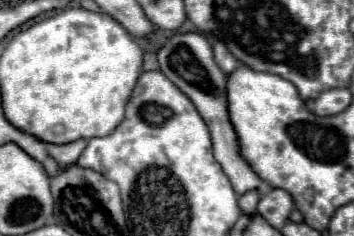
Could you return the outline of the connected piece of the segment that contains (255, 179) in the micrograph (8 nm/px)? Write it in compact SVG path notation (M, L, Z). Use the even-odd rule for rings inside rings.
M198 32L174 34L172 38L168 38L166 46L160 48L158 62L160 62L160 70L194 102L196 110L200 112L202 120L206 122L210 136L212 136L212 144L214 144L214 158L222 164L222 170L228 174L236 194L242 196L250 190L258 190L262 186L262 180L252 170L248 160L240 154L238 134L228 116L228 98L226 98L228 76L214 62L212 44Z

